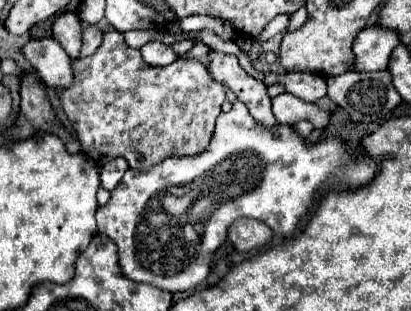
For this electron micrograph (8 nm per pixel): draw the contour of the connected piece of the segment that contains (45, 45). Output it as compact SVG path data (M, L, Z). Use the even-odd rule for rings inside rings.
M31 38L21 52L49 88L69 88L73 84L71 58L55 38Z

